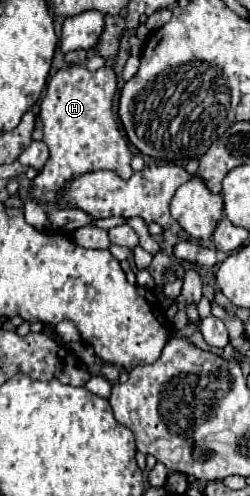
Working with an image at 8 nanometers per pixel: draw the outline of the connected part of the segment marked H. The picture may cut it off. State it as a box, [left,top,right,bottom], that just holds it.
[32,65,132,203]

